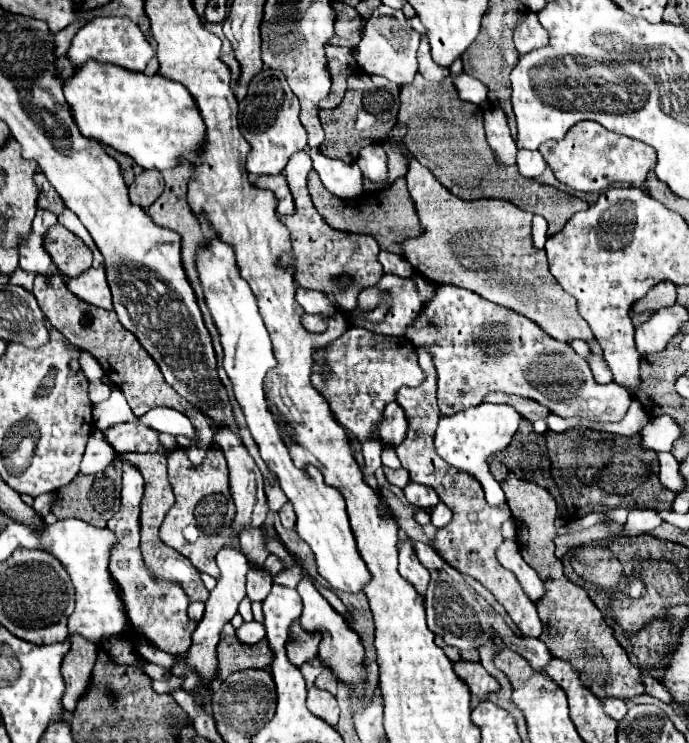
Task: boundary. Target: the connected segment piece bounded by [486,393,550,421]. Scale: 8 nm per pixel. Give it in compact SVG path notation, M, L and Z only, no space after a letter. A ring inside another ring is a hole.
M488 395L486 397L486 401L494 401L494 403L508 403L508 405L512 405L522 417L526 417L528 421L538 421L538 419L542 419L542 421L546 421L546 417L550 415L548 413L548 407L542 407L542 405L538 405L536 401L532 401L532 399L524 399L524 397L518 397L518 395Z

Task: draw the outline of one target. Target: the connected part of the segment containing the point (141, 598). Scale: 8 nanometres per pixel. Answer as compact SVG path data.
M124 461L124 475L122 475L122 503L120 511L108 521L108 527L116 533L118 543L110 553L110 575L116 579L116 583L122 587L122 599L128 609L128 617L132 621L132 627L144 635L152 645L156 645L160 651L166 651L170 655L182 655L190 647L190 635L196 629L194 623L190 623L186 609L188 609L188 597L180 589L180 585L162 583L150 577L146 571L144 559L140 555L140 499L144 493L144 479L140 471Z

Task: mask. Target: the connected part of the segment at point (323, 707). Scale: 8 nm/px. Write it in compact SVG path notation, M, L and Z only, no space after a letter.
M310 689L308 691L308 709L324 719L326 723L330 723L332 727L336 727L338 723L338 715L340 715L340 709L338 709L338 703L336 703L336 697L328 691L322 691L322 689Z

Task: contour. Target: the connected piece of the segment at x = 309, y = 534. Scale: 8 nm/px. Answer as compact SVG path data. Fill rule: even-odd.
M210 233L208 249L198 257L198 271L200 271L200 281L204 285L204 295L206 295L210 313L220 331L220 339L224 347L224 369L234 383L234 395L242 405L246 423L252 431L254 441L260 447L262 459L268 463L268 469L276 473L282 485L282 491L294 505L294 511L298 517L294 527L296 533L312 547L318 563L318 573L330 583L334 591L350 591L350 593L362 591L370 583L372 575L356 547L356 539L352 535L348 515L346 515L344 497L340 495L340 491L324 483L318 469L308 467L308 471L304 473L294 465L288 443L280 437L278 421L268 411L262 381L268 369L276 365L276 357L272 353L270 335L258 313L256 299L248 283L244 283L244 279L238 273L232 247L222 243L214 233Z

